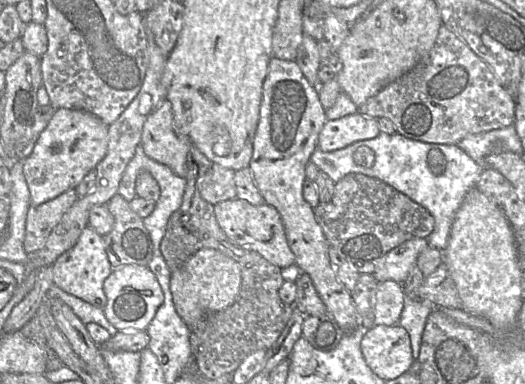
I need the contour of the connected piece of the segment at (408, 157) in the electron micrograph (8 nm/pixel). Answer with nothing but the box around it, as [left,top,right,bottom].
[310,132,484,252]

